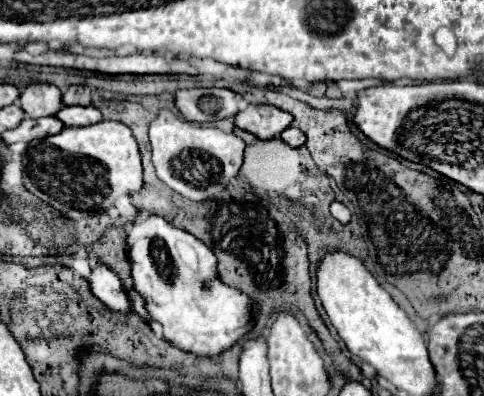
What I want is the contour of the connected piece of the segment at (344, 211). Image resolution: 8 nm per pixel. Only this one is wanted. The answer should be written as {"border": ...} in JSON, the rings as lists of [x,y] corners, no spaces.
{"border":[[[332,202],[330,212],[332,212],[332,216],[334,216],[338,222],[342,222],[342,224],[348,224],[348,222],[350,222],[350,210],[348,210],[344,204]]]}

